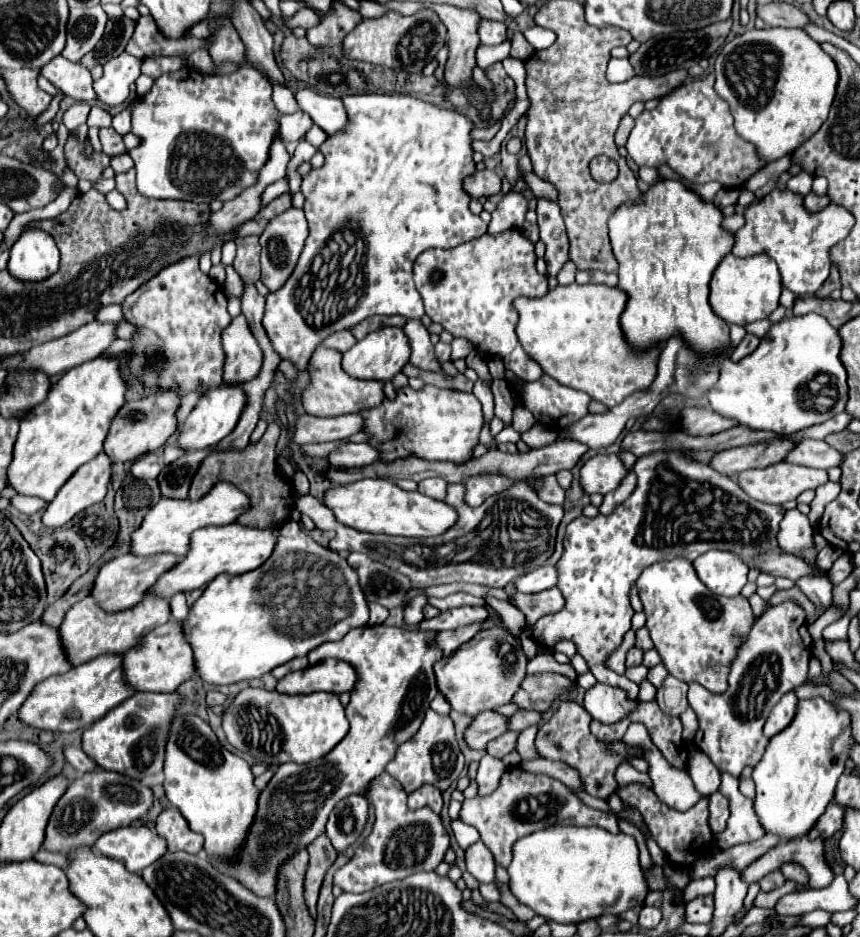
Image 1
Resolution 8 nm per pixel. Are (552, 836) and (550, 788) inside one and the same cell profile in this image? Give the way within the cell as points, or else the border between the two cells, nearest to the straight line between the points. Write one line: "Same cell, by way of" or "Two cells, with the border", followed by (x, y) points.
Two cells, with the border (507, 869), (513, 858), (513, 845), (519, 839), (547, 827), (561, 825), (600, 827), (614, 834), (620, 832)

